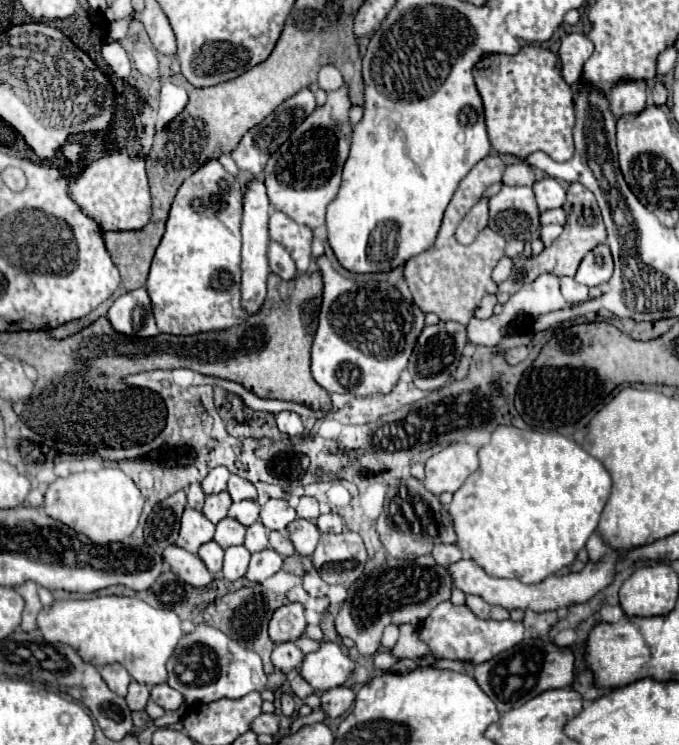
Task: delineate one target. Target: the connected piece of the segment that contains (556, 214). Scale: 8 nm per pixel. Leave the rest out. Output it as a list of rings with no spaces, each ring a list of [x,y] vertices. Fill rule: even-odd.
[[[550,209],[550,211],[544,211],[544,213],[540,215],[540,223],[542,223],[542,225],[548,225],[548,223],[564,225],[564,223],[566,223],[566,211],[564,211],[564,209]]]

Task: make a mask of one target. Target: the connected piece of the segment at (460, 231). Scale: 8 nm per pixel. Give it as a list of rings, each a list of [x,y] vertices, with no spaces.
[[[480,199],[470,209],[470,213],[460,221],[456,229],[456,241],[462,245],[470,245],[486,225],[488,225],[488,201]]]

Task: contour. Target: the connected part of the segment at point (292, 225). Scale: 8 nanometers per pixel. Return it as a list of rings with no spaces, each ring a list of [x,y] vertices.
[[[274,211],[270,215],[270,239],[278,241],[280,245],[284,245],[288,249],[288,253],[292,255],[294,263],[296,263],[296,271],[298,275],[306,273],[310,263],[312,263],[312,253],[310,253],[310,245],[312,245],[312,229],[304,227],[296,221],[292,221],[288,215]]]

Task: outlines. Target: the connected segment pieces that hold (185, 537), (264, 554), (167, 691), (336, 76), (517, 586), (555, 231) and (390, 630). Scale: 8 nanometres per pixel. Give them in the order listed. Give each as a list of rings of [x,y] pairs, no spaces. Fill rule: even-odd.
[[[186,507],[182,513],[182,527],[176,545],[190,553],[198,553],[200,545],[208,543],[212,537],[214,537],[214,525],[200,511]]]
[[[264,549],[264,551],[258,551],[252,555],[250,559],[250,567],[248,567],[248,573],[246,573],[246,579],[250,581],[256,581],[256,583],[262,583],[264,579],[272,577],[274,573],[278,573],[282,569],[282,561],[284,557],[278,555],[274,549]]]
[[[168,683],[154,685],[150,691],[150,697],[166,711],[176,711],[184,703],[184,697],[176,689],[172,689]]]
[[[326,65],[326,67],[322,67],[320,73],[318,73],[318,85],[320,85],[320,89],[324,89],[326,93],[330,93],[330,91],[340,89],[340,87],[344,85],[344,79],[342,79],[342,75],[340,75],[340,71],[338,71],[336,67]]]
[[[612,551],[610,555],[602,557],[596,563],[586,563],[586,567],[578,573],[570,573],[570,575],[550,575],[544,581],[536,583],[536,585],[526,585],[518,579],[496,579],[490,577],[482,567],[478,567],[472,559],[460,559],[452,565],[448,565],[448,571],[452,575],[452,585],[456,589],[460,589],[464,595],[478,595],[482,597],[486,603],[504,607],[508,611],[512,609],[532,609],[536,613],[544,613],[544,611],[556,611],[556,609],[564,609],[568,605],[574,603],[586,603],[588,599],[592,599],[598,591],[602,591],[604,587],[610,585],[612,581],[612,571],[614,565],[624,557],[624,553],[620,551]]]
[[[542,227],[540,229],[540,239],[542,239],[542,243],[544,243],[544,247],[548,247],[558,235],[560,235],[560,231],[562,231],[562,227]]]
[[[388,625],[388,627],[384,629],[382,647],[386,647],[386,649],[392,649],[392,647],[396,645],[396,641],[398,641],[398,627],[396,627],[396,625]]]

